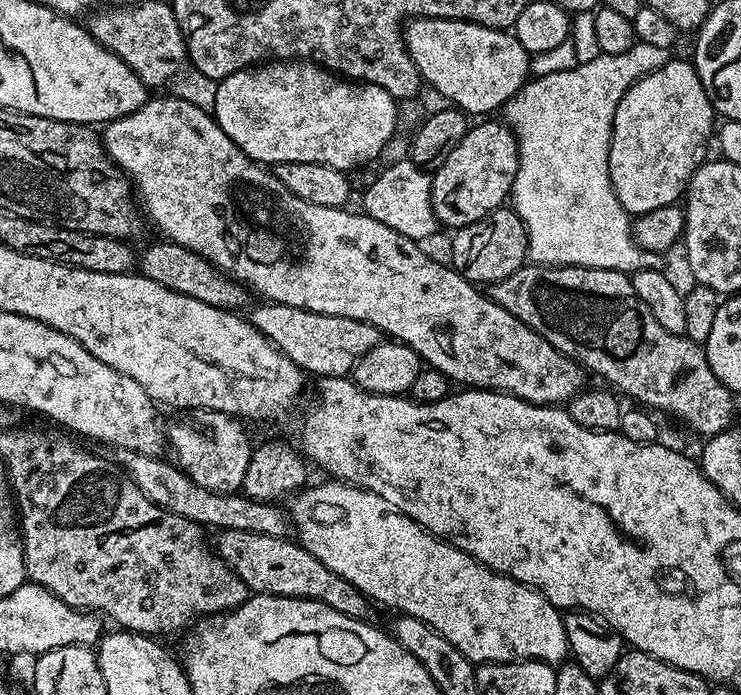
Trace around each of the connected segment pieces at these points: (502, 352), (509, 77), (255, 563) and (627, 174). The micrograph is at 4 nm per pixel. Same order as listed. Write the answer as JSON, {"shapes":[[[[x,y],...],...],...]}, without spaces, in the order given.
{"shapes":[[[[165,94],[165,96],[160,96],[157,98],[149,98],[146,103],[143,104],[141,108],[138,110],[134,110],[130,114],[126,114],[122,118],[118,118],[117,120],[110,120],[107,124],[103,125],[102,128],[102,143],[104,145],[105,152],[108,153],[108,156],[112,161],[114,161],[118,167],[120,167],[120,171],[124,173],[125,176],[128,177],[129,180],[132,181],[134,185],[135,195],[138,197],[139,203],[142,205],[144,203],[143,211],[146,213],[148,211],[148,216],[150,219],[156,223],[156,228],[161,233],[159,234],[165,240],[171,240],[172,243],[177,244],[178,246],[186,246],[190,250],[194,252],[194,254],[198,254],[202,258],[206,258],[209,262],[214,265],[215,268],[219,268],[220,271],[224,272],[228,276],[232,277],[233,280],[238,281],[238,283],[247,286],[253,293],[256,292],[260,295],[260,298],[263,298],[268,302],[275,302],[277,304],[285,304],[286,306],[294,306],[295,308],[305,308],[306,310],[310,310],[311,312],[321,312],[322,314],[330,314],[331,316],[341,316],[342,318],[354,318],[358,322],[370,322],[370,326],[378,326],[378,330],[385,337],[399,340],[400,343],[405,344],[406,346],[410,346],[415,350],[418,355],[420,355],[421,361],[427,367],[436,368],[438,371],[447,376],[449,381],[458,383],[460,386],[467,386],[469,389],[473,388],[482,388],[490,392],[506,392],[510,396],[517,396],[519,400],[525,400],[526,402],[530,402],[531,404],[547,404],[549,406],[564,406],[567,405],[568,401],[573,400],[579,392],[585,387],[584,384],[584,376],[586,377],[585,369],[581,368],[579,364],[574,363],[569,356],[563,356],[558,349],[554,346],[550,346],[550,342],[546,342],[546,338],[542,338],[538,335],[534,330],[530,330],[530,326],[526,326],[522,321],[518,318],[514,318],[514,314],[510,314],[506,310],[502,310],[502,306],[498,306],[494,303],[487,294],[485,294],[477,285],[471,284],[466,277],[463,276],[461,272],[457,272],[455,268],[449,266],[447,263],[439,264],[436,260],[431,260],[430,257],[427,256],[426,253],[423,252],[421,245],[417,243],[417,241],[411,240],[410,238],[406,238],[402,234],[398,234],[398,230],[390,230],[390,226],[382,226],[382,222],[378,222],[374,218],[370,218],[363,211],[357,210],[357,212],[348,212],[349,209],[347,207],[343,208],[327,208],[326,206],[310,206],[310,202],[302,202],[302,198],[298,198],[298,194],[290,194],[290,190],[286,190],[286,186],[282,186],[282,182],[278,182],[278,178],[274,175],[265,165],[257,164],[255,160],[249,158],[249,156],[244,153],[240,147],[238,147],[235,142],[233,142],[230,137],[228,137],[224,131],[222,131],[219,126],[216,124],[215,115],[209,114],[205,109],[199,108],[198,106],[194,106],[190,102],[186,102],[185,100],[180,100],[177,96],[173,96],[171,94]]],[[[417,16],[407,21],[404,45],[418,66],[421,81],[472,118],[495,113],[495,108],[503,109],[530,79],[530,54],[522,42],[511,31],[487,28],[473,20]]],[[[223,530],[214,543],[214,551],[221,556],[234,574],[246,582],[249,593],[274,594],[275,596],[293,596],[307,600],[320,600],[330,610],[338,610],[338,614],[352,616],[356,620],[368,620],[373,605],[342,574],[334,574],[334,570],[326,570],[310,550],[306,550],[295,539],[274,538],[270,534],[258,534],[250,530]]],[[[670,58],[658,70],[646,74],[641,80],[634,82],[630,90],[626,90],[614,114],[608,169],[614,194],[629,214],[633,217],[641,216],[655,208],[675,204],[685,195],[693,174],[709,155],[707,144],[708,140],[710,144],[710,137],[714,132],[712,120],[716,119],[716,112],[702,86],[702,78],[698,78],[695,63],[691,59]]]]}

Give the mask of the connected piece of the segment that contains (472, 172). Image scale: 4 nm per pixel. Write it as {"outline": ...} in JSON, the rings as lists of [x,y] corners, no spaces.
{"outline":[[[484,118],[473,123],[468,129],[466,138],[458,142],[458,146],[432,173],[432,189],[430,190],[430,202],[434,206],[437,225],[444,224],[449,230],[465,228],[490,214],[496,208],[505,207],[506,201],[512,195],[514,178],[518,174],[518,146],[516,136],[507,124],[496,118]]]}

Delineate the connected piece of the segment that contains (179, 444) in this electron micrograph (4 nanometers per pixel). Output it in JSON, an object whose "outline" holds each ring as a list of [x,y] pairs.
{"outline":[[[190,408],[173,416],[176,417],[166,424],[166,444],[176,455],[174,460],[181,471],[195,484],[211,492],[239,493],[254,447],[253,441],[248,441],[245,425],[235,416],[209,408]]]}

